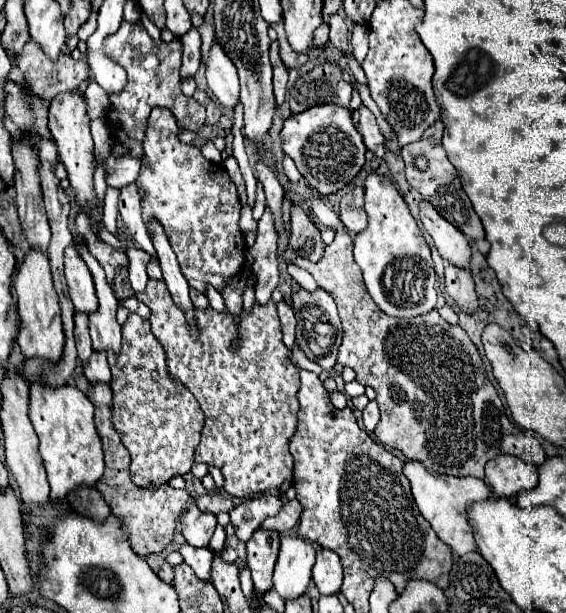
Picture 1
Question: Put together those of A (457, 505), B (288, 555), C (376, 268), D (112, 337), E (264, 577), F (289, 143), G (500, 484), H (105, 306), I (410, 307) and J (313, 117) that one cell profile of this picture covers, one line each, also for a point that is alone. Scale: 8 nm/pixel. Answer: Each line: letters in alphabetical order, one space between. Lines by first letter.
A
B
C I
D H
E
F J
G

